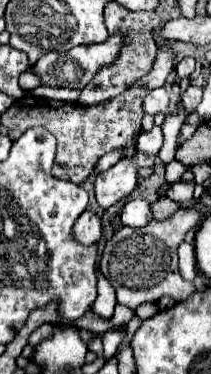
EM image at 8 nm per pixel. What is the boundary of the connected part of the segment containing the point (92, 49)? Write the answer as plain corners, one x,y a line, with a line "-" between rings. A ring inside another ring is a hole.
110,36
102,44
90,44
90,46
76,46
68,52
48,52
44,54
36,66
34,72
42,76
42,84
46,86
64,86
64,88
84,88
92,76
106,64
114,62
118,58
118,52
122,48
122,36

